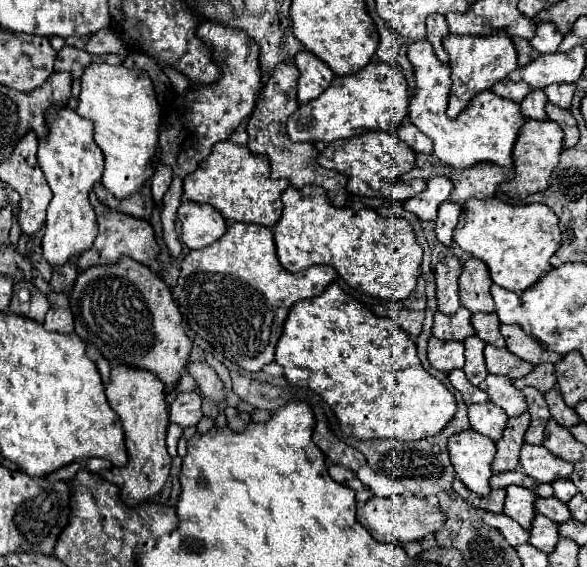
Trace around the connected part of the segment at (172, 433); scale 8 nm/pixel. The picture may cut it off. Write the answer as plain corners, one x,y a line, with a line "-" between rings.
171,423
167,429
167,450
171,457
177,457
177,441
181,435
183,435
183,429

